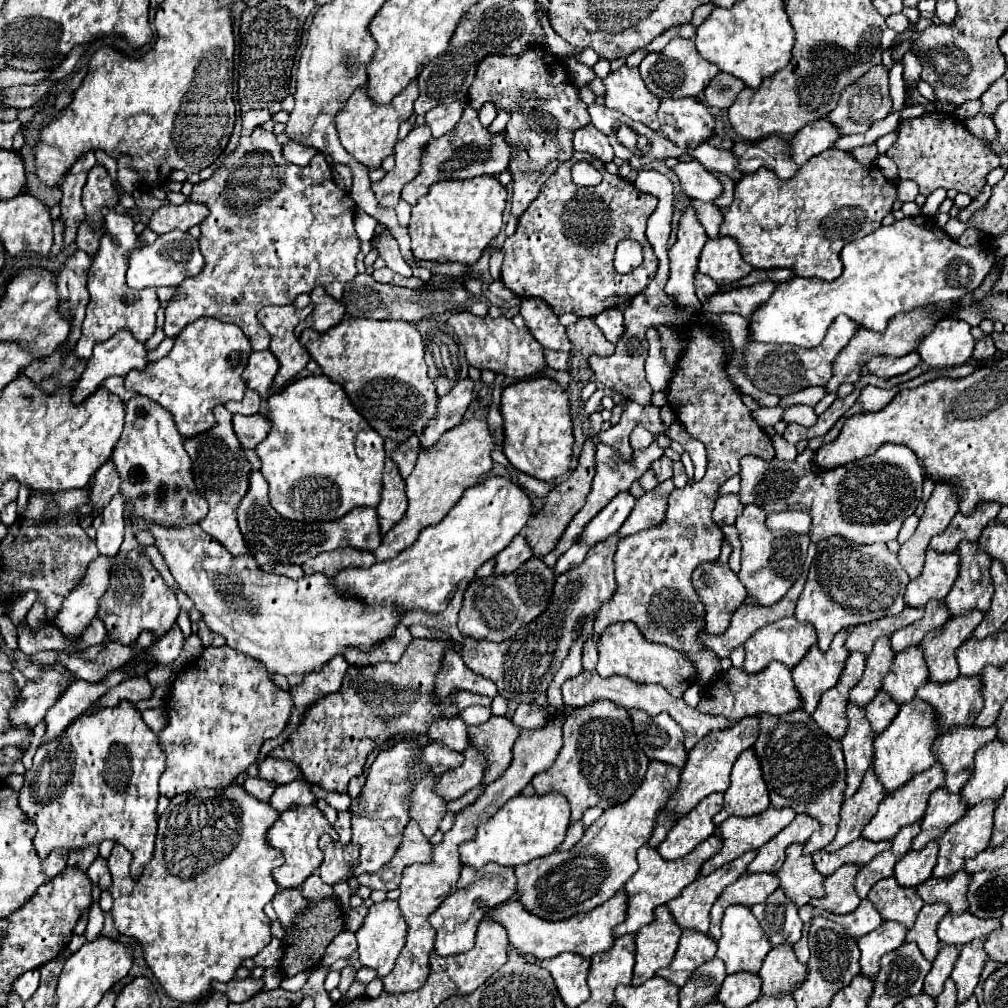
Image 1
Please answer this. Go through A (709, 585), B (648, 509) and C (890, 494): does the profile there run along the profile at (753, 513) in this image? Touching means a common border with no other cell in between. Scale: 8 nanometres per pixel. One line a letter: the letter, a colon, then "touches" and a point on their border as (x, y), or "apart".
A: touches (742, 584)
B: apart
C: touches (758, 506)

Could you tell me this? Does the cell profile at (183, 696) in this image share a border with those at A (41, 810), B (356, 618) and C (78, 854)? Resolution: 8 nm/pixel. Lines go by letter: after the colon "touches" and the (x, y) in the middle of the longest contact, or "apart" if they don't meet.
A: touches (165, 762)
B: touches (251, 657)
C: apart

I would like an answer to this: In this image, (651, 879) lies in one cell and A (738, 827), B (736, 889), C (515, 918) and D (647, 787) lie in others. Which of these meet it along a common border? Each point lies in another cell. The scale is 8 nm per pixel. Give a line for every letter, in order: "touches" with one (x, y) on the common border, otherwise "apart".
A: touches (713, 854)
B: apart
C: touches (625, 912)
D: touches (636, 865)

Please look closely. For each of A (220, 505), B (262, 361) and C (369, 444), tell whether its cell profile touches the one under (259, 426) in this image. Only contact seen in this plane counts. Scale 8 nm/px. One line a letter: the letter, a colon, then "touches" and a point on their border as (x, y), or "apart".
A: touches (235, 433)
B: apart
C: touches (267, 432)

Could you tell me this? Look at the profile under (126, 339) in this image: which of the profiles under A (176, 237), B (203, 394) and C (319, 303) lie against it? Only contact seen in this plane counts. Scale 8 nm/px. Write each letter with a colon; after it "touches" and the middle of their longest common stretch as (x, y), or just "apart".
A: apart
B: touches (136, 369)
C: apart

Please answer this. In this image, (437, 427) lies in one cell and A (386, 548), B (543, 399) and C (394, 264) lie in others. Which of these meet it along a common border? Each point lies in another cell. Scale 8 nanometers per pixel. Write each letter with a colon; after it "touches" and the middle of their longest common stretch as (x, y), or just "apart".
A: touches (441, 436)
B: apart
C: apart

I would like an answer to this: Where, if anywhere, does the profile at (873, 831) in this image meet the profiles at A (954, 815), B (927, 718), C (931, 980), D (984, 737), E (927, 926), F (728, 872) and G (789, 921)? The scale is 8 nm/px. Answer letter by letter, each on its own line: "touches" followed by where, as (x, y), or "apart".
A: touches (927, 801)
B: touches (909, 780)
C: apart
D: touches (942, 772)
E: apart
F: apart
G: apart

